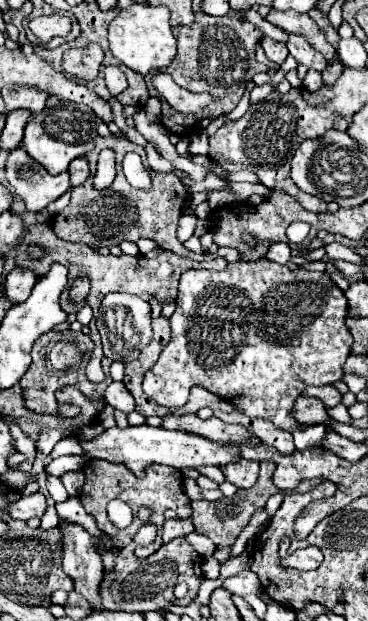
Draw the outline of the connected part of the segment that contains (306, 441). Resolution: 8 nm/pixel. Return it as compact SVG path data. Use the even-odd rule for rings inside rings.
M270 259L228 263L224 271L190 269L180 279L176 311L170 317L172 339L156 365L148 369L142 389L158 405L176 409L187 402L190 387L198 385L222 399L232 399L232 403L248 417L262 417L272 421L276 427L290 431L296 449L322 447L326 427L314 425L300 431L300 423L290 417L290 409L304 387L330 385L342 377L342 365L352 347L352 335L344 319L346 297L328 273L290 269Z

